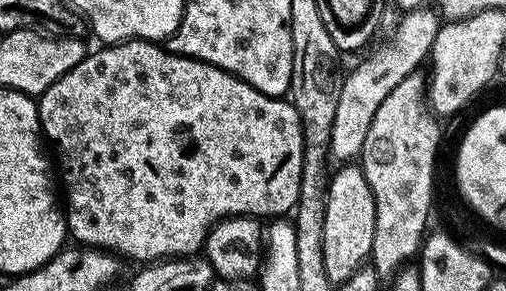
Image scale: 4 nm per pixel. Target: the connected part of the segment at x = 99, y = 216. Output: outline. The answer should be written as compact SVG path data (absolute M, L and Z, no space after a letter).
M128 39L120 43L102 45L97 49L99 51L91 50L86 58L80 61L80 65L76 65L71 71L64 73L37 100L38 125L41 134L44 136L45 142L49 144L49 146L51 143L51 145L54 146L55 153L58 154L58 163L56 159L56 171L60 176L61 186L62 183L66 186L66 199L64 195L66 229L73 238L75 235L75 237L79 239L75 239L79 244L85 245L90 249L109 251L115 256L121 257L123 260L125 260L124 258L135 259L138 265L149 265L161 260L177 260L184 259L186 256L197 256L199 252L203 250L206 237L209 235L211 227L213 227L215 223L223 222L227 217L253 217L255 220L258 218L270 221L275 217L289 216L291 212L297 208L298 198L300 197L300 181L302 180L302 122L289 98L260 93L252 85L248 85L244 82L244 80L236 78L232 73L228 73L224 69L220 69L216 65L206 62L204 59L192 59L189 55L177 55L176 53L166 50L165 46L148 39Z

